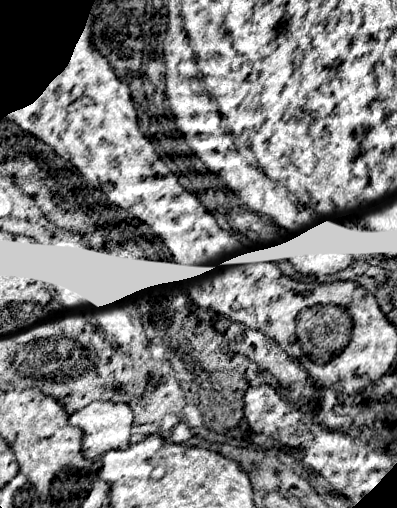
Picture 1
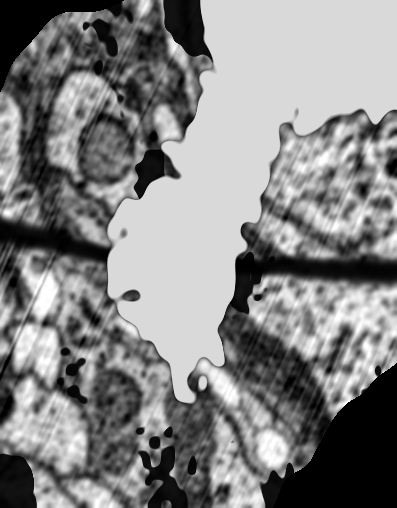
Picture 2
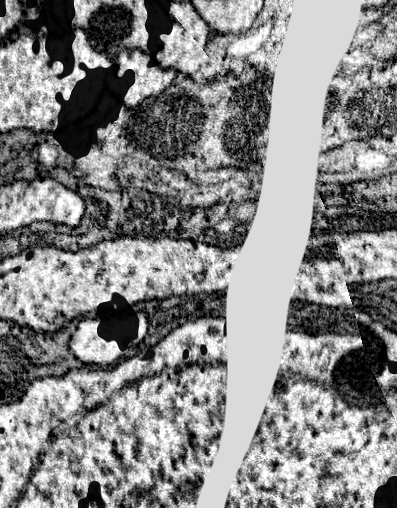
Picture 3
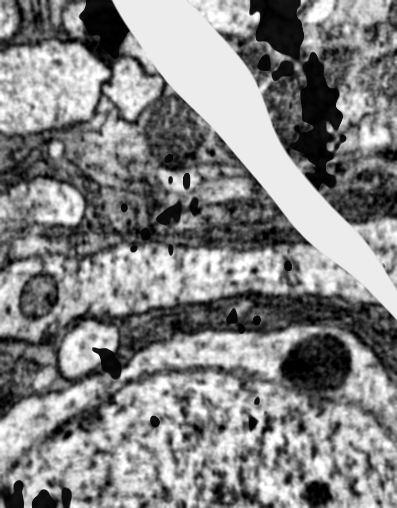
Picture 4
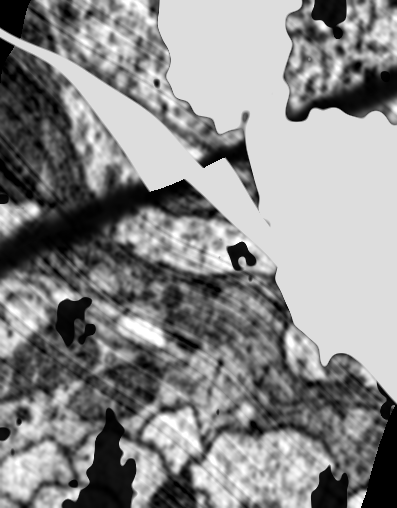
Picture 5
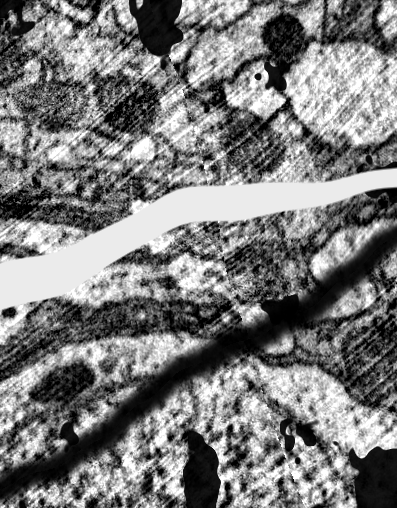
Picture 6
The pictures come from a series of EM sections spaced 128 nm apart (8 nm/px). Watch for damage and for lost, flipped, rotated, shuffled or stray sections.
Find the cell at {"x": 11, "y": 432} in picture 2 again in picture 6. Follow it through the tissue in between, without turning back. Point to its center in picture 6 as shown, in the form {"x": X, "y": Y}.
{"x": 273, "y": 30}

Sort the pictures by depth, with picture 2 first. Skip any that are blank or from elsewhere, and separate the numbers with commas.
2, 1, 5, 4, 3, 6

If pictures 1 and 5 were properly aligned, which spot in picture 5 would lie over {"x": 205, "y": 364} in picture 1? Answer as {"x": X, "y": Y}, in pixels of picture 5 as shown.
{"x": 241, "y": 324}

